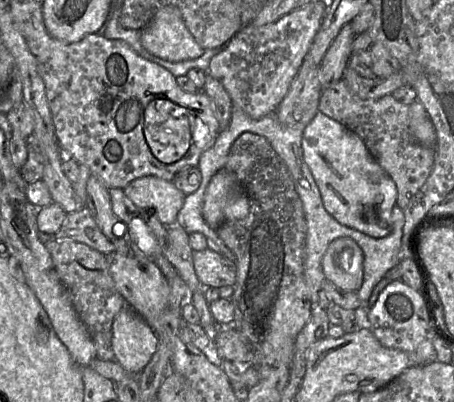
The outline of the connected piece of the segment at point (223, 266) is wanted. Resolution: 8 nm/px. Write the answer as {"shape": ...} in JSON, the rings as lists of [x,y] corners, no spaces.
{"shape":[[[209,248],[193,251],[194,271],[204,287],[234,286],[236,283],[236,259],[229,260]]]}

